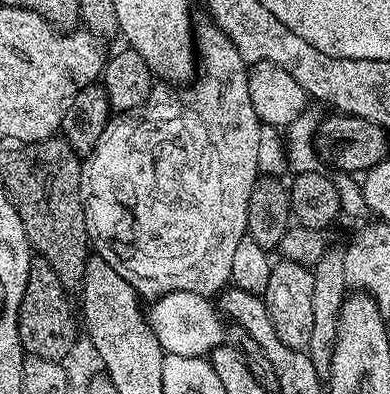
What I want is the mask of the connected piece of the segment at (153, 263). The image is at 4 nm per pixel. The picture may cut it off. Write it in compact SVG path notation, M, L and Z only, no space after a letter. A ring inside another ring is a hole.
M205 20L198 22L196 26L196 54L200 59L200 69L193 79L189 88L179 88L174 84L154 84L151 85L150 94L146 97L144 105L137 110L119 113L111 117L106 123L104 132L100 136L96 149L96 158L94 170L92 170L92 160L82 162L82 181L85 184L94 184L94 174L102 176L102 182L108 184L108 178L114 184L122 184L122 192L128 192L130 196L126 200L134 200L134 218L140 222L136 224L134 230L134 253L131 262L135 264L133 271L137 275L144 276L147 283L159 282L160 285L166 286L167 291L183 290L184 292L196 292L207 296L217 295L219 292L227 289L230 277L232 276L232 259L236 253L236 247L240 244L242 238L247 237L246 225L248 224L248 200L252 196L252 188L258 183L260 173L257 168L256 152L259 151L259 141L262 126L256 116L256 108L252 108L252 95L248 92L248 76L250 75L247 62L244 61L239 52L228 38L213 22Z

